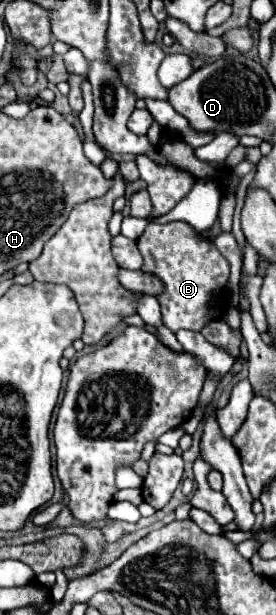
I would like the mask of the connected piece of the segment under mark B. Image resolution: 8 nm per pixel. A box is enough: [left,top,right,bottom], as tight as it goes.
[137,222,229,332]

